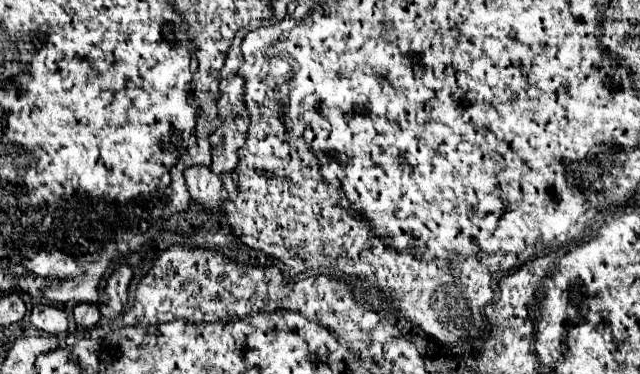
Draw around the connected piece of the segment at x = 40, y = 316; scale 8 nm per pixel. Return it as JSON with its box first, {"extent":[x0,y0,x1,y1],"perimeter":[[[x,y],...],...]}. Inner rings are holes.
{"extent":[30,303,68,335],"perimeter":[[[44,303],[34,305],[30,313],[30,321],[34,327],[44,329],[52,335],[66,333],[68,329],[68,313],[56,305],[44,305]]]}

